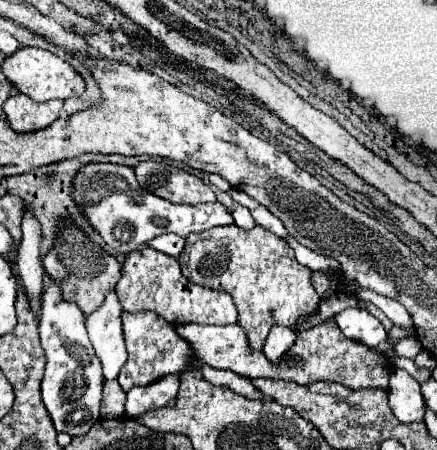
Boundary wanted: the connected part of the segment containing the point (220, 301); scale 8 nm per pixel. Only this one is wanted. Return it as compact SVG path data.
M143 247L127 255L121 269L121 279L115 285L115 291L125 311L129 313L155 311L171 325L185 325L185 323L229 325L237 321L237 307L229 295L221 291L211 291L207 287L187 281L181 275L177 259L161 251L155 251L151 247Z

